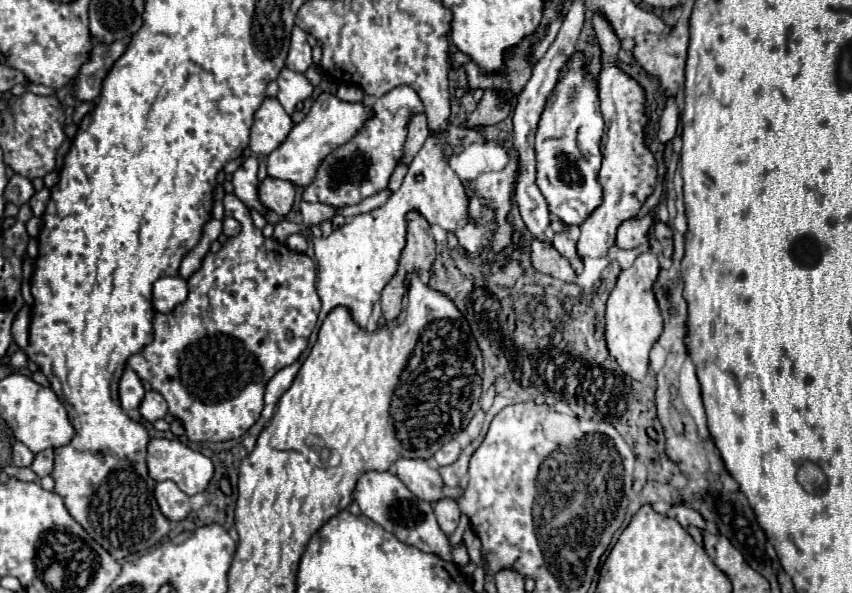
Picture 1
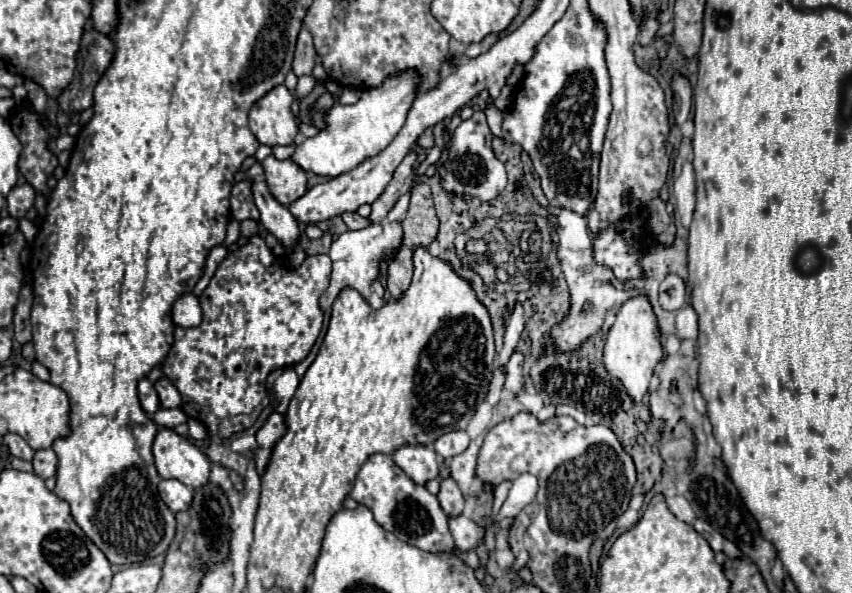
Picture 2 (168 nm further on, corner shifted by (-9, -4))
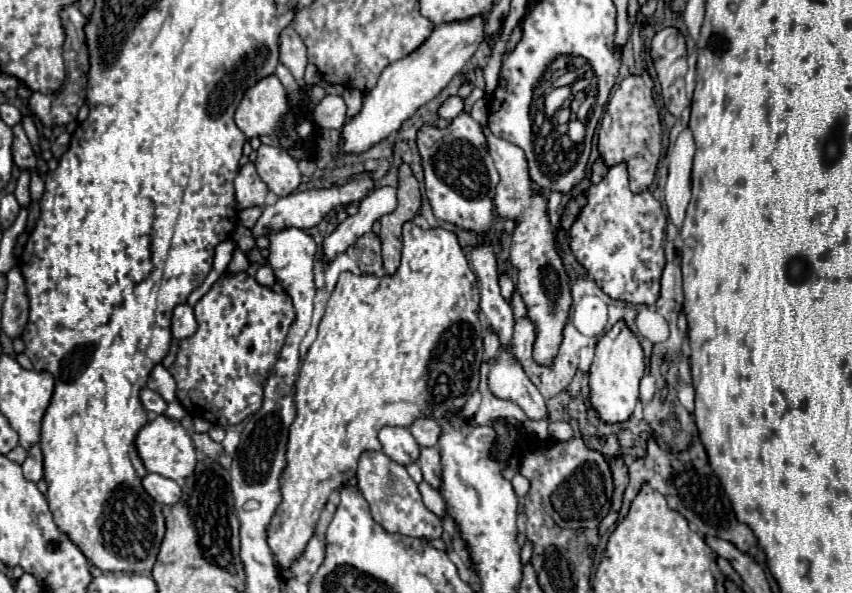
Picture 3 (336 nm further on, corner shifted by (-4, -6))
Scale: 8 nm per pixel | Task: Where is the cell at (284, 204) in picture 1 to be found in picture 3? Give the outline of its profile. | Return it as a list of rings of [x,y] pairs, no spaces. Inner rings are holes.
[[[262,144],[258,148],[256,170],[258,176],[266,182],[268,190],[280,198],[292,194],[300,184],[298,162],[292,160],[292,156],[286,150],[276,146]]]

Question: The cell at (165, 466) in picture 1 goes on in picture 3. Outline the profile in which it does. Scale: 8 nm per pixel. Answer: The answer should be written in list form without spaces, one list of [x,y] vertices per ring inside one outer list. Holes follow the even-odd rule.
[[[164,414],[150,420],[146,426],[142,426],[134,438],[134,446],[138,450],[138,456],[148,472],[156,472],[160,476],[172,478],[172,480],[184,480],[192,474],[192,468],[196,466],[196,452],[192,446],[190,434],[182,428],[180,420],[172,420]]]

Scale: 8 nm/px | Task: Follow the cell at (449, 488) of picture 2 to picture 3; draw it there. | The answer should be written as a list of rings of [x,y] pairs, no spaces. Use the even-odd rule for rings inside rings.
[[[420,448],[420,456],[418,456],[418,464],[420,470],[424,474],[424,480],[428,480],[428,484],[432,484],[432,488],[440,488],[440,452],[438,448]]]

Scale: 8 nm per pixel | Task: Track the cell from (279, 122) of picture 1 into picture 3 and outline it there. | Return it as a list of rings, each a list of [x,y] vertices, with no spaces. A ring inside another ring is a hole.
[[[270,74],[244,92],[244,98],[236,108],[234,120],[246,138],[262,134],[276,136],[276,124],[280,124],[280,116],[286,110],[286,90],[276,74]]]

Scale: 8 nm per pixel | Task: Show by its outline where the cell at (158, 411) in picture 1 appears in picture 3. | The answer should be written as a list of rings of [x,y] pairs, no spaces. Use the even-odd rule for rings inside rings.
[[[156,364],[154,370],[150,372],[148,388],[158,392],[160,396],[164,396],[166,402],[172,402],[176,398],[176,382],[174,382],[172,374],[162,364]]]

